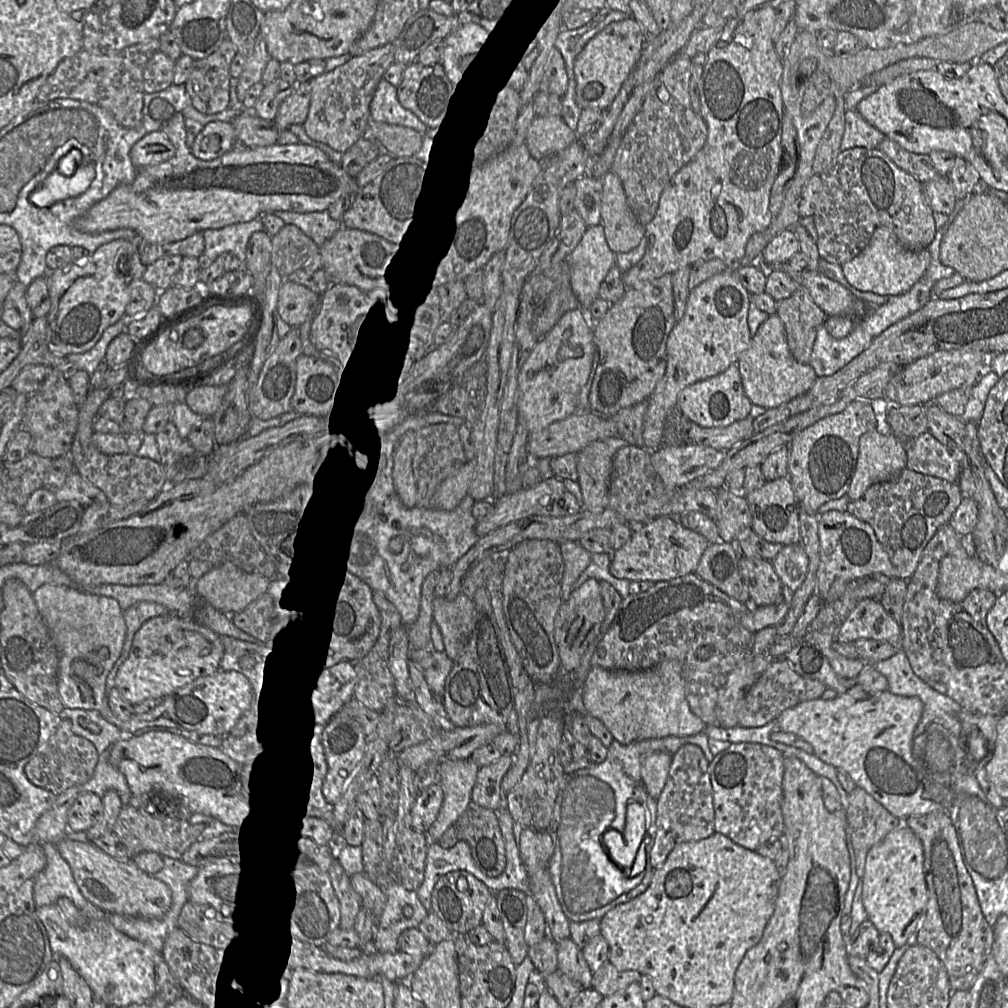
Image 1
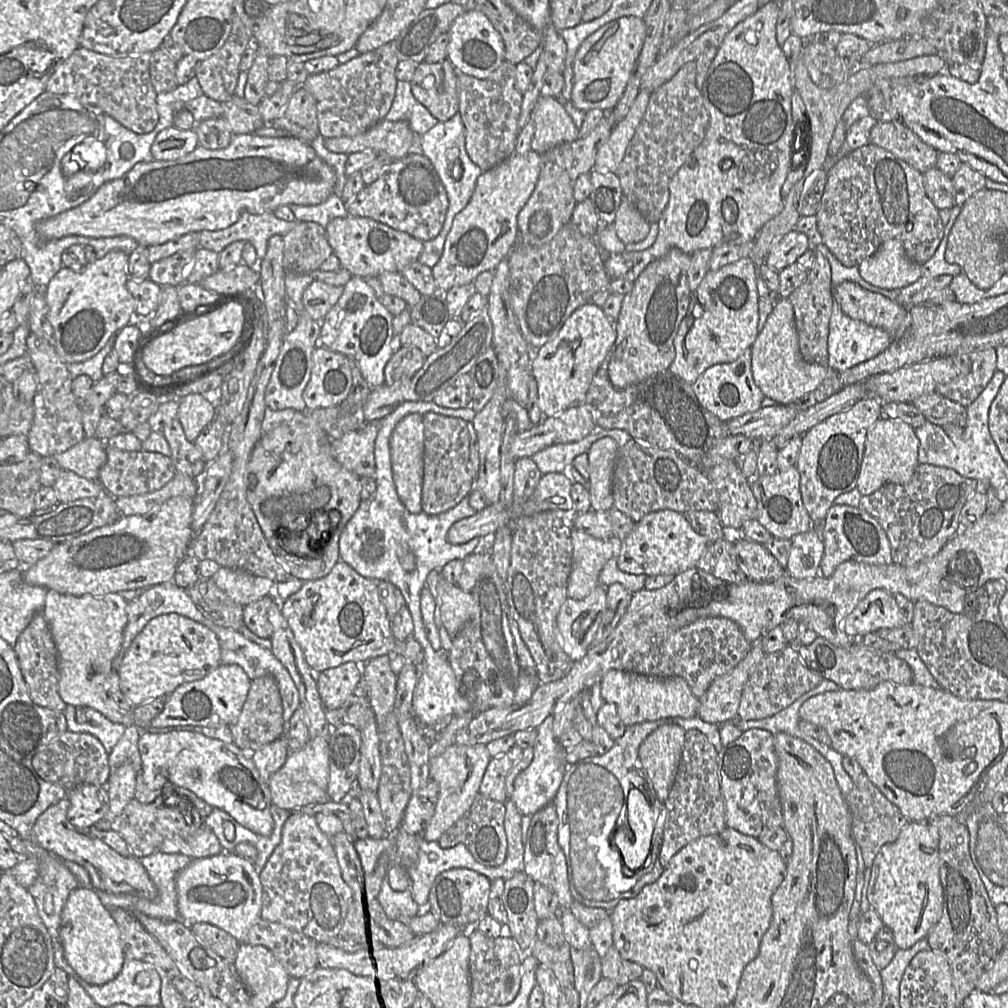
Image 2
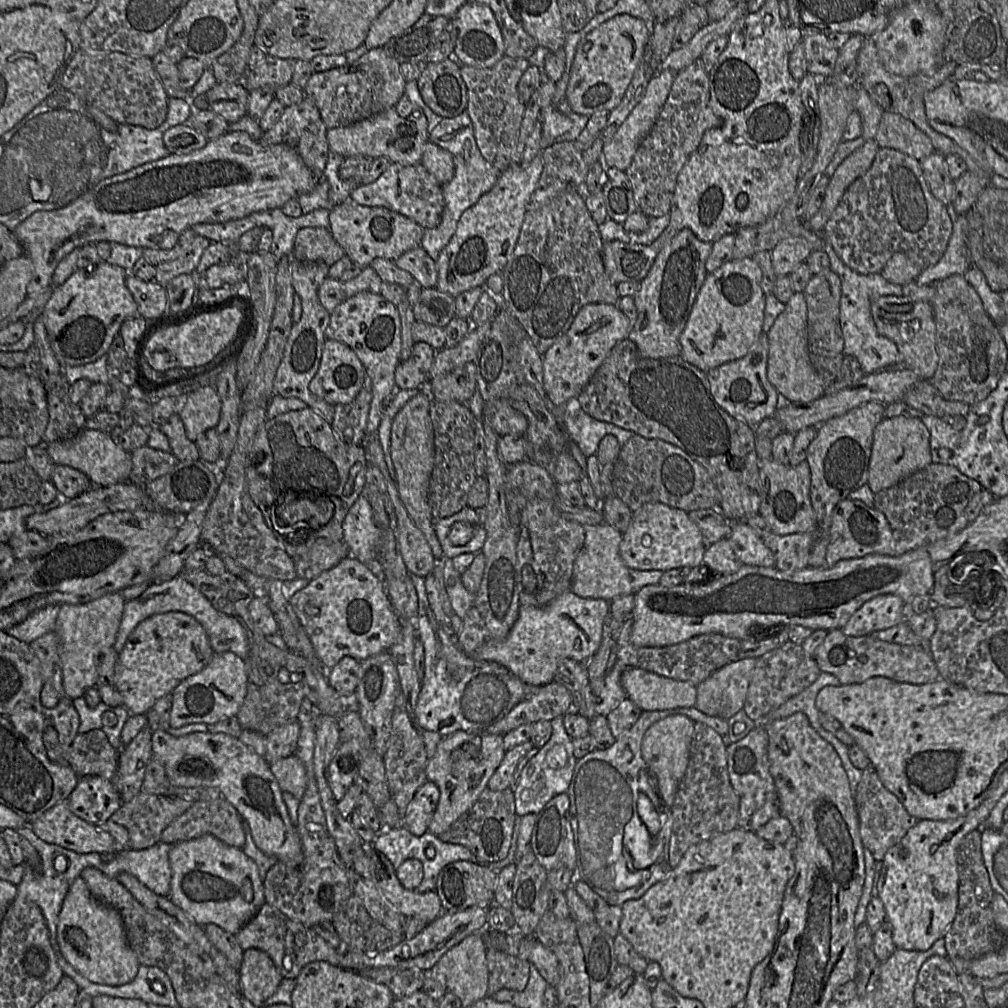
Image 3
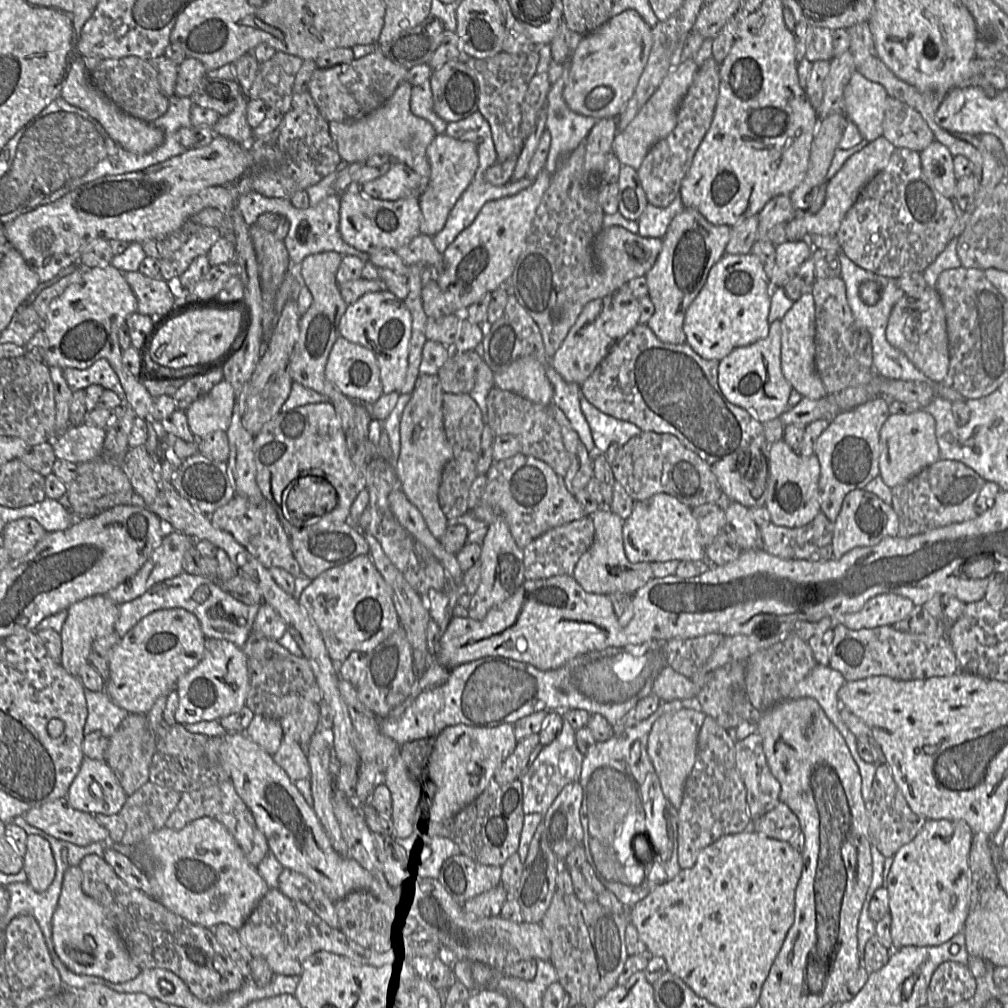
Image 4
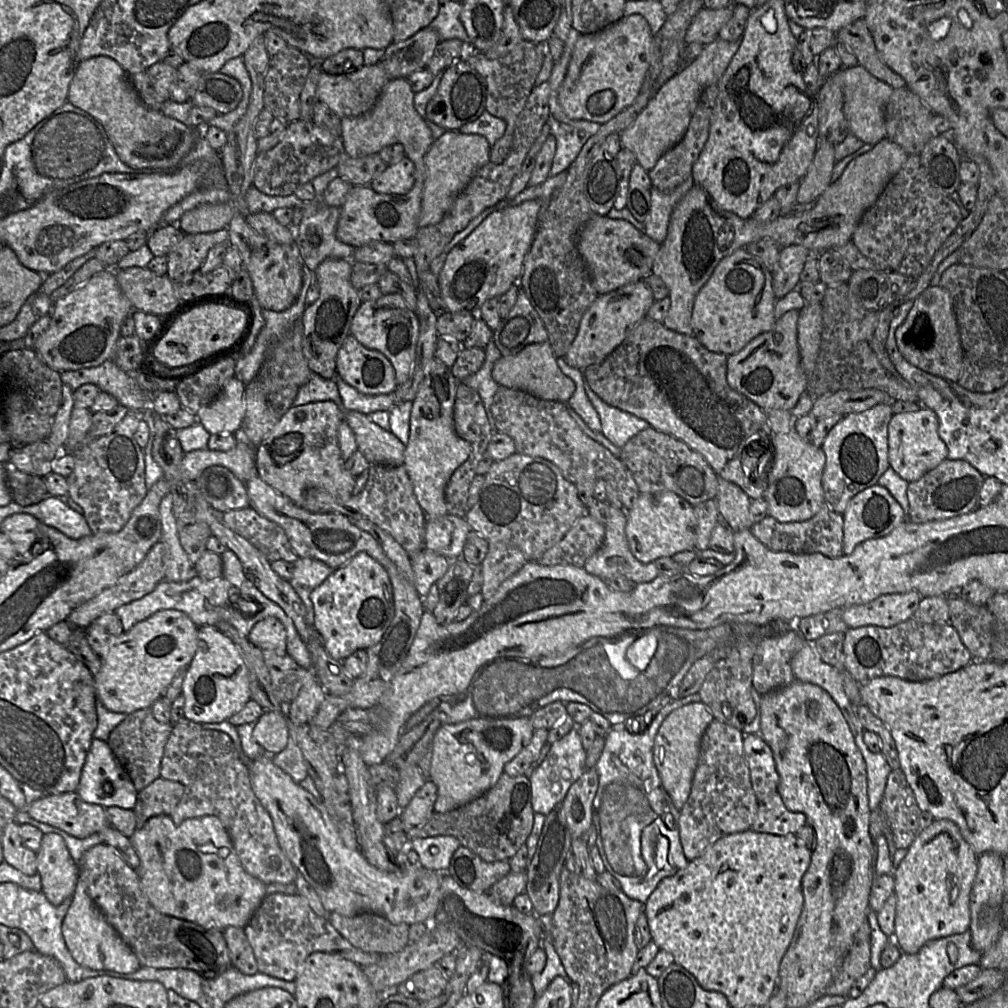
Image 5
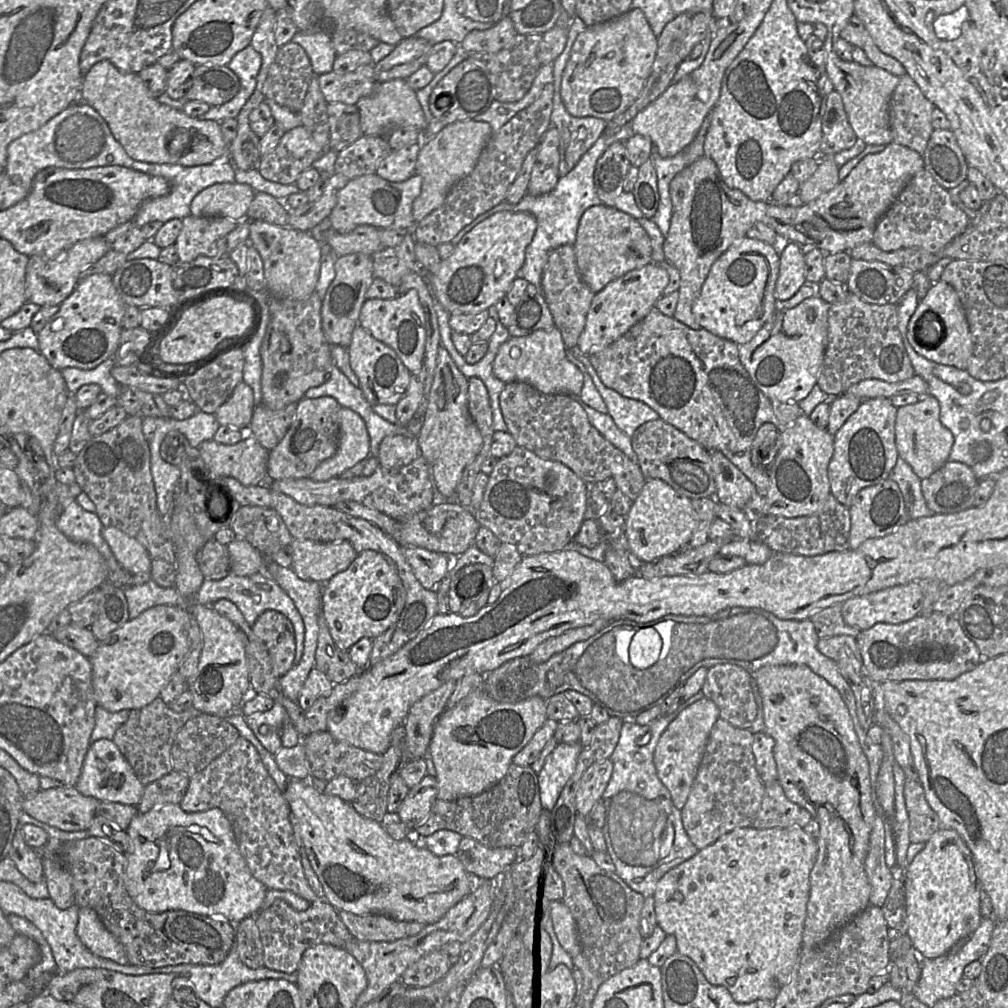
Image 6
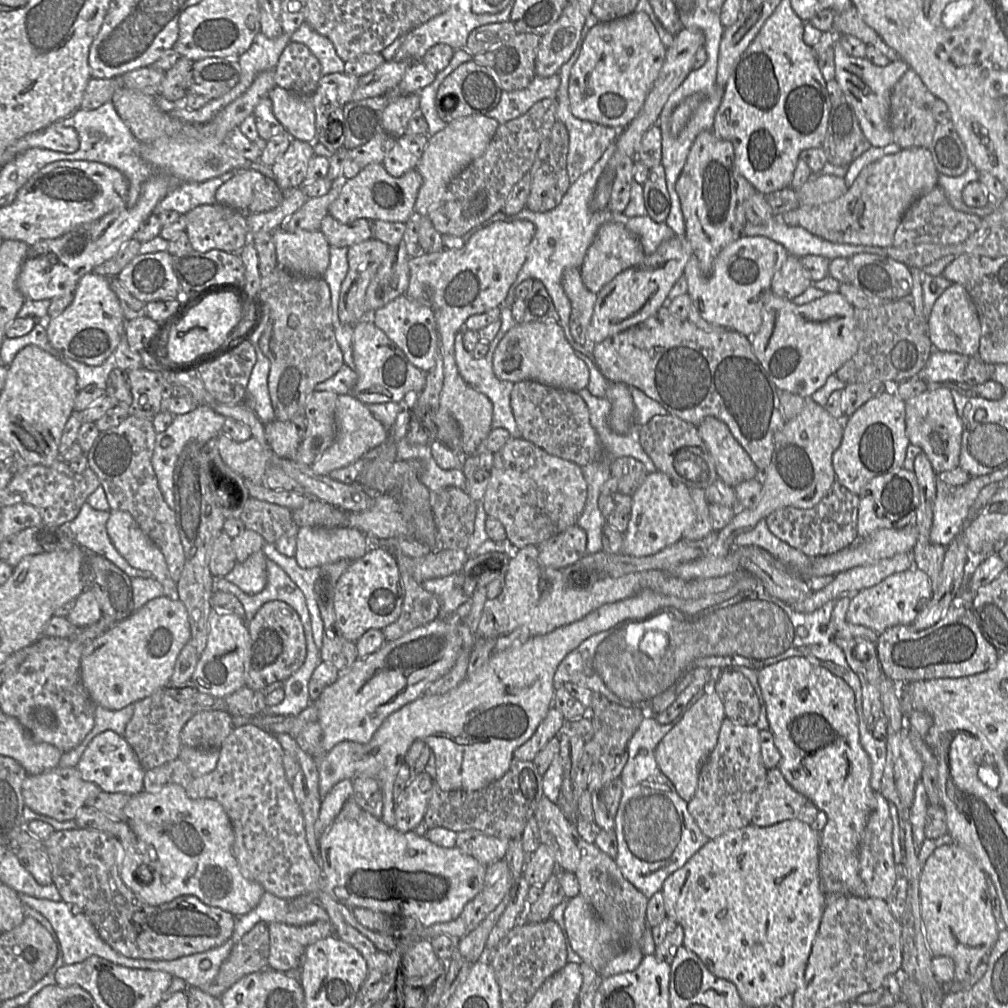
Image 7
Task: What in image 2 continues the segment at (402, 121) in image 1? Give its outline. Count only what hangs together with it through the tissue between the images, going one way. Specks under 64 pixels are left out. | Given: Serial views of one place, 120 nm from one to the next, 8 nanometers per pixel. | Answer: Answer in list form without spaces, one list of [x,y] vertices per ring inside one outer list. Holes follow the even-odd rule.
[[[397,82],[392,106],[385,116],[388,121],[407,121],[414,133],[424,135],[438,120],[418,102],[411,92],[410,82]]]

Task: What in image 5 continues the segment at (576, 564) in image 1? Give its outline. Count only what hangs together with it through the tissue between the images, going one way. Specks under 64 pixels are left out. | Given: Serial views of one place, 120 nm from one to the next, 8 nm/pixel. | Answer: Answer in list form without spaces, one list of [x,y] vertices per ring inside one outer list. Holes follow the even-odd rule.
[[[610,507],[610,515],[605,524],[605,537],[602,546],[584,563],[583,568],[591,575],[603,580],[613,576],[623,575],[634,584],[651,582],[658,577],[671,577],[686,571],[686,568],[676,563],[672,557],[658,558],[650,563],[641,563],[630,551],[625,528],[627,512],[624,509]]]

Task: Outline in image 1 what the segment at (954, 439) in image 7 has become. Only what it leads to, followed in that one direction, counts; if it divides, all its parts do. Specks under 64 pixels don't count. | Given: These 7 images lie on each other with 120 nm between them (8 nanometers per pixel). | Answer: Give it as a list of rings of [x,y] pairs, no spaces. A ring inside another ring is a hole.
[[[869,431],[860,437],[856,469],[847,491],[850,501],[858,500],[875,483],[893,480],[907,466],[904,441],[893,433]]]

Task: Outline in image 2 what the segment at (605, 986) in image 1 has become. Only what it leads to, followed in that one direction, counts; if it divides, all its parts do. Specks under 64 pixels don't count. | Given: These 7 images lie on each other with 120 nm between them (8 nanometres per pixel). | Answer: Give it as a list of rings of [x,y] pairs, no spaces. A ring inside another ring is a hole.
[[[613,945],[602,957],[602,978],[612,980],[618,986],[639,979],[643,969],[640,964],[624,959]]]

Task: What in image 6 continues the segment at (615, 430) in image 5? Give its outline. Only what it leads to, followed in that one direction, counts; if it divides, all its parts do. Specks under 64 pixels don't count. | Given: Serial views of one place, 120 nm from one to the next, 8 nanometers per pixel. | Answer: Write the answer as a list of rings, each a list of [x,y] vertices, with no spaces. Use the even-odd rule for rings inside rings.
[[[579,350],[578,359],[585,366],[587,373],[591,376],[595,387],[605,402],[607,413],[613,418],[621,431],[631,437],[639,426],[659,418],[657,412],[647,404],[624,397],[606,387],[592,366],[589,355],[583,354]]]

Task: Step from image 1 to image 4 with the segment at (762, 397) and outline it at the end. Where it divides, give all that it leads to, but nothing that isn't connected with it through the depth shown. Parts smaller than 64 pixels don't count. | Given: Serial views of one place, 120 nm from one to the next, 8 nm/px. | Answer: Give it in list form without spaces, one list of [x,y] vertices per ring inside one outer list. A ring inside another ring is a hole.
[[[812,293],[803,294],[780,320],[781,370],[793,390],[803,398],[817,400],[827,395],[815,364],[815,304]]]

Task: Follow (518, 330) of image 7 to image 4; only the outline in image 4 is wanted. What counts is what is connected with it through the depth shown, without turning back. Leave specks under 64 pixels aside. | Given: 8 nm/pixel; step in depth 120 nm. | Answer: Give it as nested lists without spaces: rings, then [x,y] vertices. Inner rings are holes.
[[[534,357],[520,358],[503,372],[495,373],[494,386],[535,403],[552,404],[553,386],[544,365]]]

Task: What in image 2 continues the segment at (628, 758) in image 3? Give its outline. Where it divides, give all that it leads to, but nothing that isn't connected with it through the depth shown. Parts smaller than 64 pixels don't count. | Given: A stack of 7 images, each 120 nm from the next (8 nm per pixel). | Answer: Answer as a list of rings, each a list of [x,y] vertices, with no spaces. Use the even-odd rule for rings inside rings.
[[[698,716],[692,718],[672,717],[629,726],[623,736],[614,741],[613,747],[606,754],[594,755],[570,764],[566,770],[561,786],[553,801],[559,821],[558,843],[566,857],[571,895],[575,901],[587,907],[602,908],[610,912],[620,901],[635,898],[644,887],[656,882],[665,870],[659,858],[666,820],[666,808],[657,799],[651,781],[639,758],[639,748],[643,741],[649,734],[664,724],[675,724],[682,727],[685,731],[696,729],[702,732],[718,753],[725,747],[721,742],[718,724],[704,722]],[[632,789],[640,790],[649,799],[656,812],[656,824],[652,836],[651,853],[637,873],[625,867],[621,854],[618,851],[619,846],[615,846],[615,839],[618,835],[617,830],[622,823],[624,813],[627,812],[628,794]]]

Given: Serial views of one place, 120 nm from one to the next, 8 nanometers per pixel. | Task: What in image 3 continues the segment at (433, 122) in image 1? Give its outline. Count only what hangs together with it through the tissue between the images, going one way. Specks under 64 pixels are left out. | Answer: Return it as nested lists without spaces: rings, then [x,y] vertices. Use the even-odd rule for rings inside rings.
[[[453,57],[439,63],[423,63],[421,74],[417,79],[418,89],[424,102],[434,113],[443,118],[453,118],[466,111],[468,93],[461,77],[461,66],[462,64]]]

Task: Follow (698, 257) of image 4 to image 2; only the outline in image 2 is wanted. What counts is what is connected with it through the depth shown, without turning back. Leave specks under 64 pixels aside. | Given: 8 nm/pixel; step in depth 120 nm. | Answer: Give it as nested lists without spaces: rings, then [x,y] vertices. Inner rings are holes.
[[[673,248],[663,257],[650,263],[634,281],[632,291],[624,296],[619,316],[615,320],[616,340],[609,351],[608,375],[615,388],[625,389],[669,369],[675,358],[674,339],[693,294],[687,281],[690,263],[691,254]]]

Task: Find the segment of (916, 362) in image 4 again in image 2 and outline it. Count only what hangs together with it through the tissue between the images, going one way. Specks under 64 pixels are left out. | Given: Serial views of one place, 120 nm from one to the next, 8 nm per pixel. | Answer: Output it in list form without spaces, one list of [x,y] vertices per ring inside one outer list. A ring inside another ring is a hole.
[[[844,281],[833,287],[833,298],[844,314],[885,330],[892,340],[903,337],[910,326],[907,308],[853,282]]]

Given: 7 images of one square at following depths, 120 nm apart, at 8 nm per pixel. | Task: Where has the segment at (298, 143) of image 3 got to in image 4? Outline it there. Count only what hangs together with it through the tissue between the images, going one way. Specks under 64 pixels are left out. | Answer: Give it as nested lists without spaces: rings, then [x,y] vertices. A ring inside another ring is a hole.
[[[294,109],[284,114],[281,123],[273,132],[254,139],[251,153],[257,164],[257,173],[253,180],[253,190],[270,198],[289,199],[295,192],[305,190],[309,186],[318,183],[325,176],[336,170],[342,162],[330,135],[329,123],[321,113],[310,114],[306,111]]]

